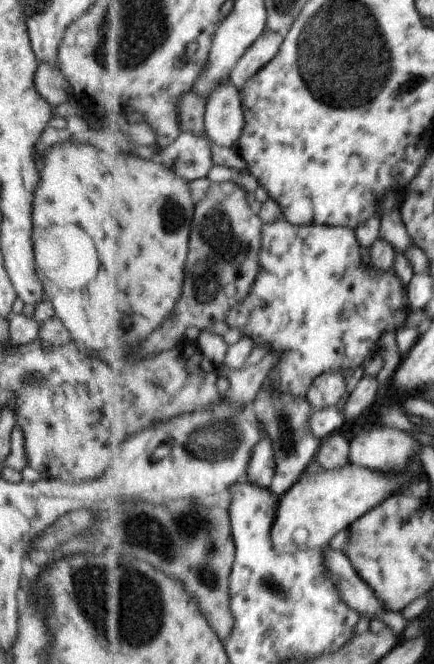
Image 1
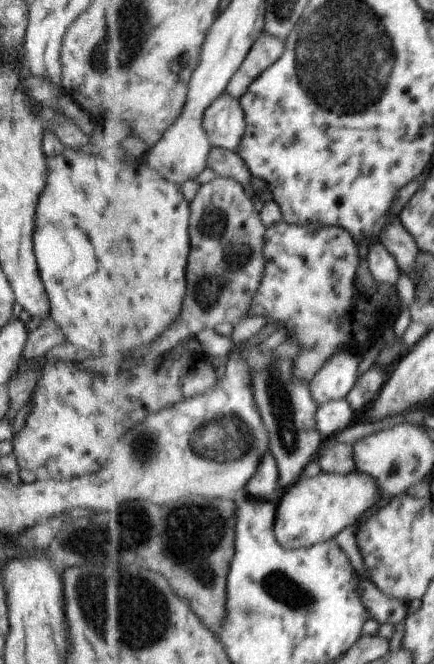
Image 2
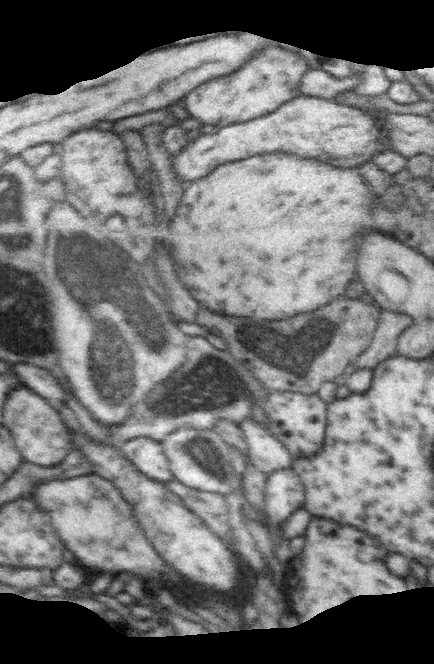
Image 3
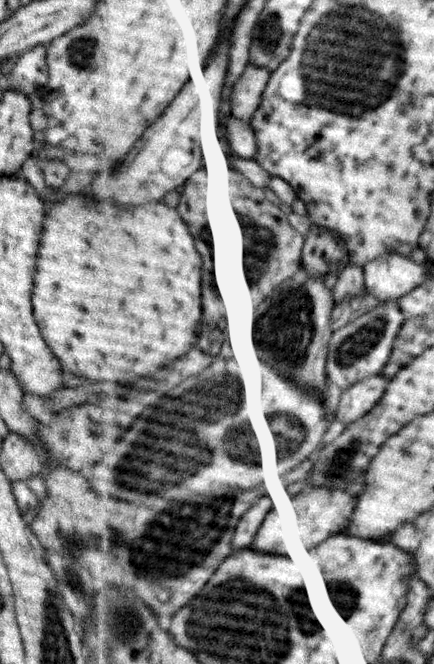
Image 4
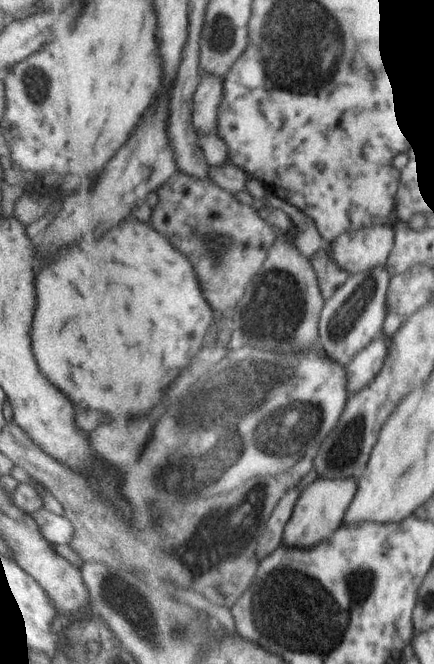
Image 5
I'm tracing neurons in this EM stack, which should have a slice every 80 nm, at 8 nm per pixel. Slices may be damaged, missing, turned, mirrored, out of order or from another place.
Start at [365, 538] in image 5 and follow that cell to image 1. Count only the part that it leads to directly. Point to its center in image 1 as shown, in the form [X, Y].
[286, 608]

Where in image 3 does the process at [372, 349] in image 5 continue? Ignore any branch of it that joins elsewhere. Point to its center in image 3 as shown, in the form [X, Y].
[146, 456]

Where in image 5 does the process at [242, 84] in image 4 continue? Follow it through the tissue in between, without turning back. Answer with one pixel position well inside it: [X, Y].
[207, 101]

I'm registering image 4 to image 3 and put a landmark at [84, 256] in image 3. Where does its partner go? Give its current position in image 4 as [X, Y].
[138, 462]

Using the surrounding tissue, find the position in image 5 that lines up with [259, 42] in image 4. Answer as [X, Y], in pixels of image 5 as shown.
[210, 36]

